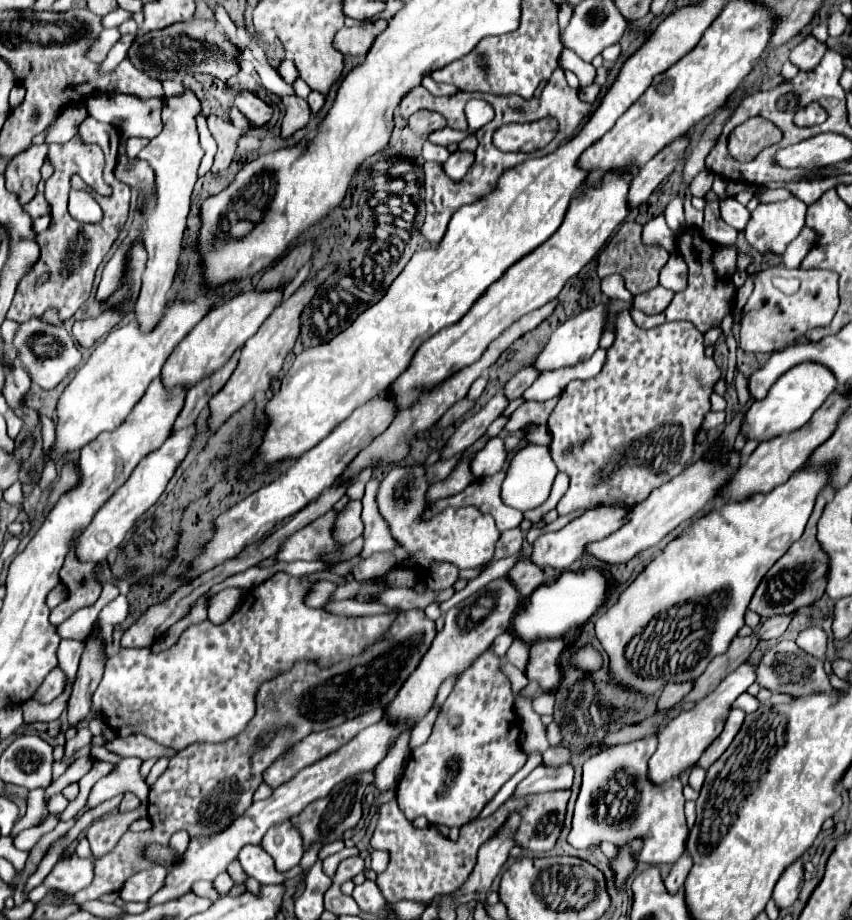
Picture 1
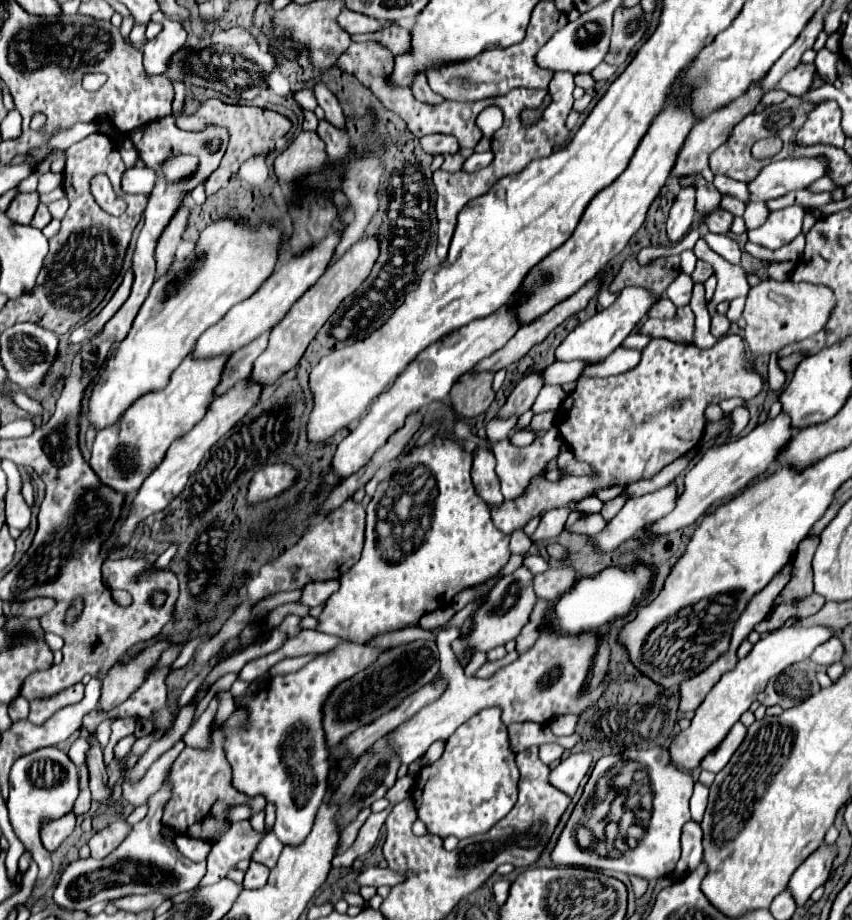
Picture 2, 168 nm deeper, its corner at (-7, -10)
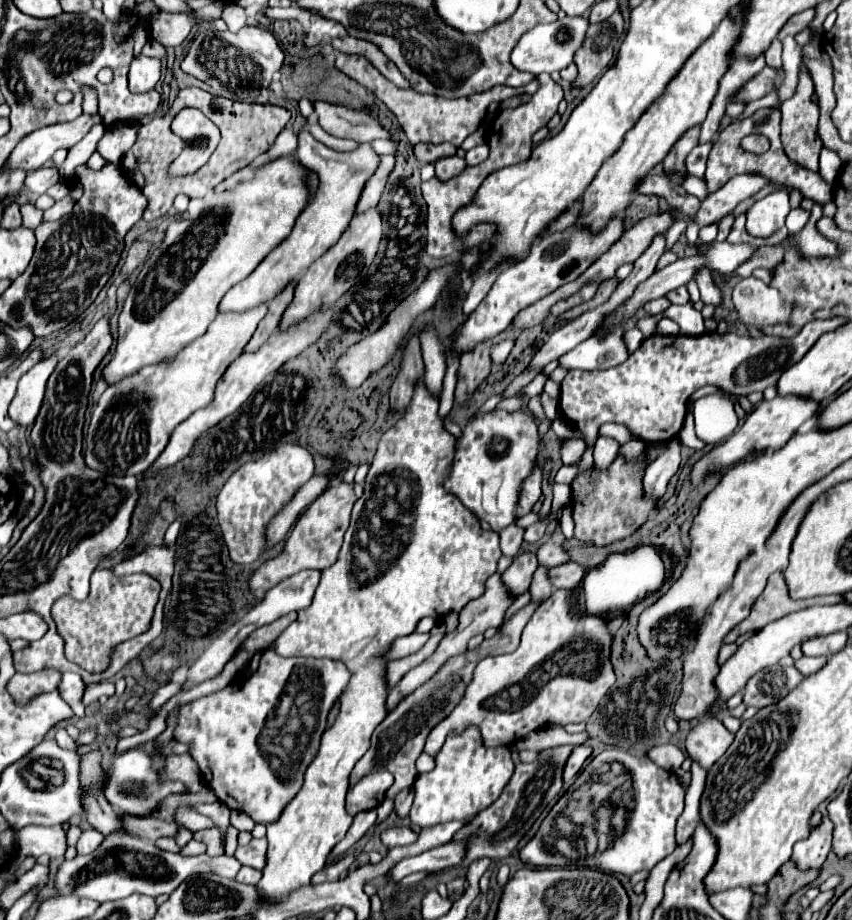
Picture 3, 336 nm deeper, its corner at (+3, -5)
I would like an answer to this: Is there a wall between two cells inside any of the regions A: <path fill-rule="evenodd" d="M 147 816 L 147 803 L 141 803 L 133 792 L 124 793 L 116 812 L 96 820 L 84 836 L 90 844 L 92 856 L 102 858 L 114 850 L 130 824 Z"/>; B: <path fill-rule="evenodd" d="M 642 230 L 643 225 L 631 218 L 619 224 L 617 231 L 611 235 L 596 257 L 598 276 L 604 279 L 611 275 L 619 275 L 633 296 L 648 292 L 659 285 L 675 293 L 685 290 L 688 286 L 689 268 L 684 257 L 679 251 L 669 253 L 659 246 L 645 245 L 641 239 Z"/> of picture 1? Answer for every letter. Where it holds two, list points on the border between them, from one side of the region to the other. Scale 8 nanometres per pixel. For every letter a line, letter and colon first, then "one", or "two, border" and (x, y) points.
A: two, border (141, 805), (127, 812), (116, 812)
B: two, border (669, 253), (667, 260), (659, 270), (659, 284)

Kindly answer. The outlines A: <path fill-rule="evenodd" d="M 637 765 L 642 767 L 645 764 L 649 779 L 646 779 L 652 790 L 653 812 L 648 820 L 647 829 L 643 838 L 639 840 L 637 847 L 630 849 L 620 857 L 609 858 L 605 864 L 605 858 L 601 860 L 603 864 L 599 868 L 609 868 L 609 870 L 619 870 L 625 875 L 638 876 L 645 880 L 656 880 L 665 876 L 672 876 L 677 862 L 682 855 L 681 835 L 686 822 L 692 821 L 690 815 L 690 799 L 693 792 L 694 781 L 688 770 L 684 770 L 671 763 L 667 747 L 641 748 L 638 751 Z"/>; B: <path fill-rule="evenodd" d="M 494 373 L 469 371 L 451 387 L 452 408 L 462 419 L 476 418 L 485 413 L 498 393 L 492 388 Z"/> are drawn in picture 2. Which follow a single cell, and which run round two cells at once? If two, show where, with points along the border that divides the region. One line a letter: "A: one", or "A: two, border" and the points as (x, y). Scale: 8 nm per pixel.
A: one
B: one

